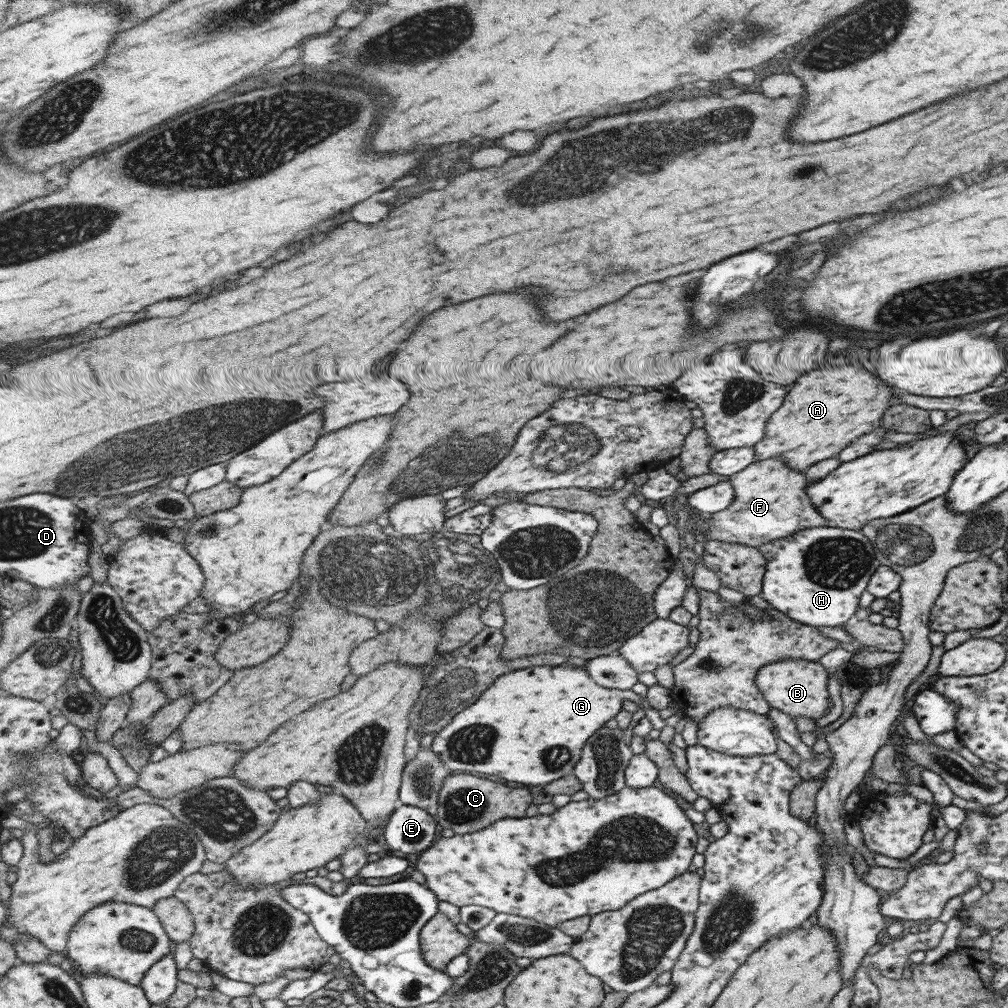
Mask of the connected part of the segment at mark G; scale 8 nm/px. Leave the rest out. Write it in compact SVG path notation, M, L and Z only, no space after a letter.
M567 662L559 666L519 669L500 676L473 706L468 706L457 714L451 724L434 737L433 750L440 754L445 766L453 772L479 772L489 776L497 774L499 778L533 786L551 784L573 772L573 768L581 760L585 743L623 710L625 700L635 703L638 709L644 711L644 717L651 720L653 729L666 727L658 711L633 689L605 688L597 684L585 666L574 666Z

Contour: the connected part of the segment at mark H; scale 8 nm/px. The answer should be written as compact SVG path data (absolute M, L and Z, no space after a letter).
M837 527L809 528L789 537L764 542L756 548L765 559L765 571L760 592L771 608L787 615L789 620L809 627L842 627L858 609L861 592L866 590L871 573L880 565L875 552L860 530L843 530Z

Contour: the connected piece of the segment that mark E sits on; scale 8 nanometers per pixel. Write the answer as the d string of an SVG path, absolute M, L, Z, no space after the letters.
M402 805L392 814L384 828L387 849L401 852L421 852L433 846L438 824L428 810L418 806Z

